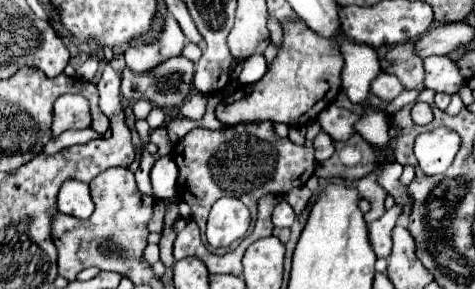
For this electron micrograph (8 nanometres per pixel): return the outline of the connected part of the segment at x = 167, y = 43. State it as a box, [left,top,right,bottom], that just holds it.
[124,16,186,70]

